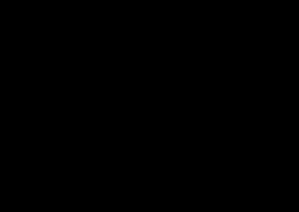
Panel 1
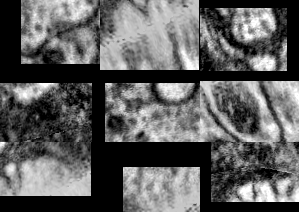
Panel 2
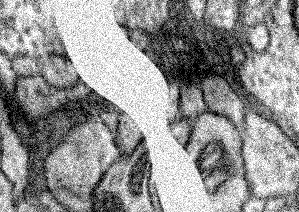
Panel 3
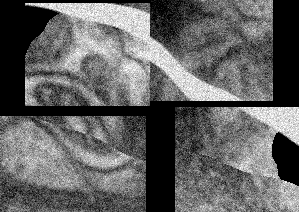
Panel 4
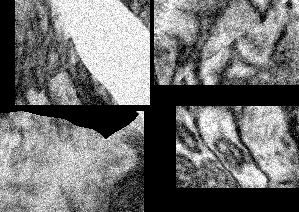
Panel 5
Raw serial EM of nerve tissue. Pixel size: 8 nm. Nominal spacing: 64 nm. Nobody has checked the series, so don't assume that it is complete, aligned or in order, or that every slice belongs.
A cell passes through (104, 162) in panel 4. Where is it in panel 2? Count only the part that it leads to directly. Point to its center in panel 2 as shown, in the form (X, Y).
(252, 121)

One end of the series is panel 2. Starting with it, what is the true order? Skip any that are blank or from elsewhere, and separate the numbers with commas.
2, 4, 3, 5

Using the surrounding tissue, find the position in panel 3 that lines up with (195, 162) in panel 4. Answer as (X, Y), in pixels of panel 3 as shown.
(184, 65)

